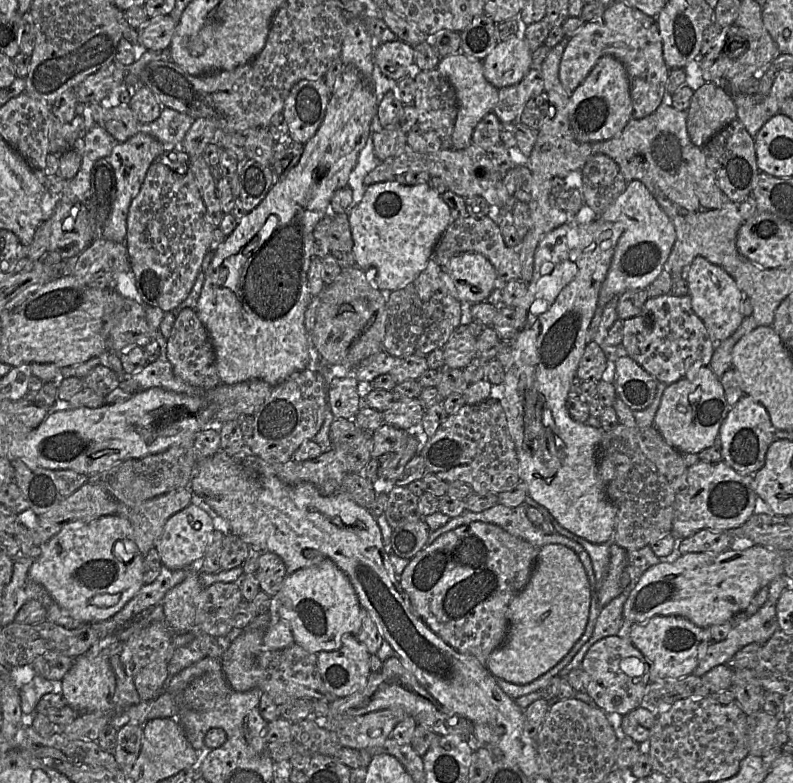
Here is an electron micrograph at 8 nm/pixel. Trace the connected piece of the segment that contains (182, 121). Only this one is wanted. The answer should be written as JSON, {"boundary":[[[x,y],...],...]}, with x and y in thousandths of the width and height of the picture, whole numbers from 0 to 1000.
{"boundary":[[[204,137],[202,148],[190,157],[175,157],[174,169],[188,171],[208,188],[228,188],[231,178],[245,157],[238,147]]]}

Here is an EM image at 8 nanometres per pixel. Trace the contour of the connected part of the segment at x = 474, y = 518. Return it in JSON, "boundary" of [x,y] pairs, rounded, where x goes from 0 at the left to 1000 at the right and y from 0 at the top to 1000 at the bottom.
{"boundary":[[[627,644],[618,650],[614,650],[612,653],[603,654],[603,655],[591,654],[588,651],[583,658],[574,660],[574,662],[567,662],[567,664],[565,665],[564,669],[552,674],[551,677],[544,679],[540,686],[537,697],[546,693],[551,687],[554,687],[560,681],[566,679],[566,678],[569,678],[576,673],[584,672],[584,670],[589,670],[589,669],[593,669],[596,667],[610,667],[610,668],[623,669],[623,670],[629,672],[631,674],[633,674],[634,677],[641,679],[642,682],[644,682],[652,687],[656,687],[658,690],[662,690],[678,700],[682,700],[691,695],[707,695],[710,697],[714,697],[714,699],[721,701],[729,709],[733,719],[736,723],[736,727],[739,729],[739,733],[740,733],[740,737],[741,737],[741,741],[743,741],[743,745],[744,745],[744,748],[747,752],[747,759],[748,759],[748,754],[752,754],[750,733],[749,733],[745,714],[744,714],[741,706],[738,704],[738,701],[733,697],[733,695],[730,695],[730,693],[725,692],[724,690],[720,690],[715,686],[711,686],[704,681],[690,682],[690,681],[685,679],[682,677],[681,672],[675,672],[666,663],[665,658],[663,658],[663,649],[665,649],[663,644],[658,644],[652,648],[641,648],[641,646],[636,646],[632,644]]]}

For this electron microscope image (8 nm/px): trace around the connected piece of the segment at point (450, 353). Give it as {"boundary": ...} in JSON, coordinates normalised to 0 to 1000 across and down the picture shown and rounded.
{"boundary":[[[579,415],[559,442],[561,467],[585,471],[602,455],[602,438],[590,415]]]}

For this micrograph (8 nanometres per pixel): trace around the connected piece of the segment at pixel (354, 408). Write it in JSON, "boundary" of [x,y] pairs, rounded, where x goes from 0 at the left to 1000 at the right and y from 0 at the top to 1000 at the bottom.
{"boundary":[[[415,469],[412,512],[422,534],[446,535],[458,517],[458,499],[465,494],[464,488],[451,488],[446,479],[439,475],[443,471]]]}

